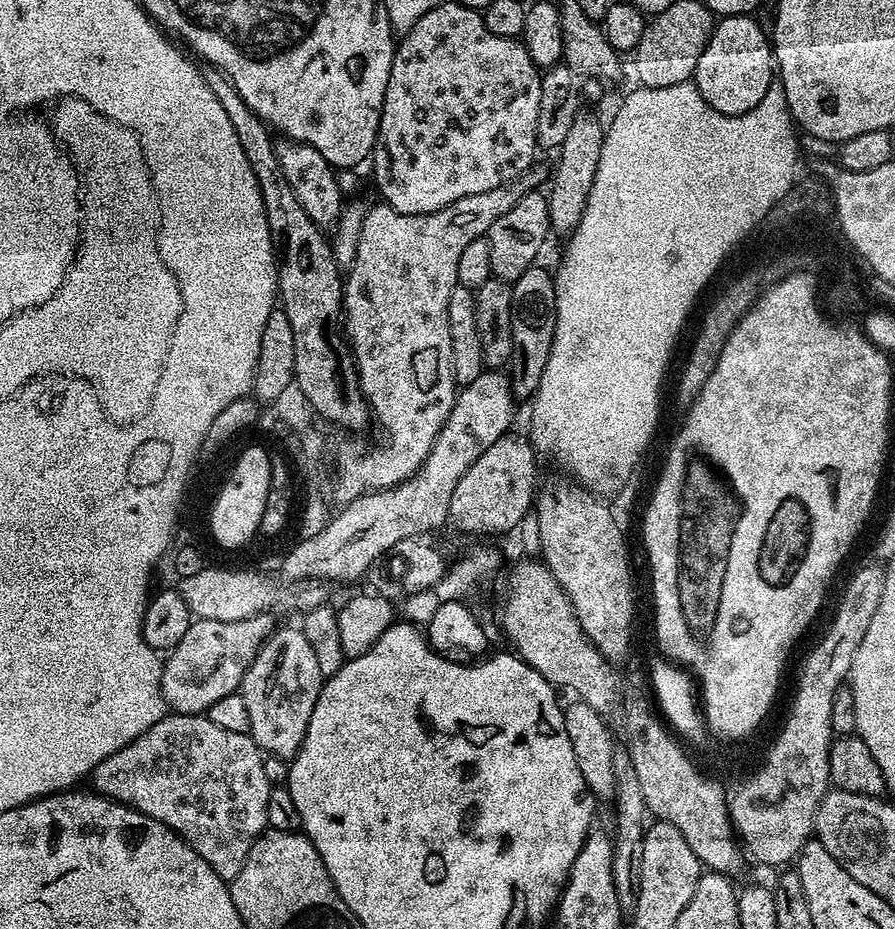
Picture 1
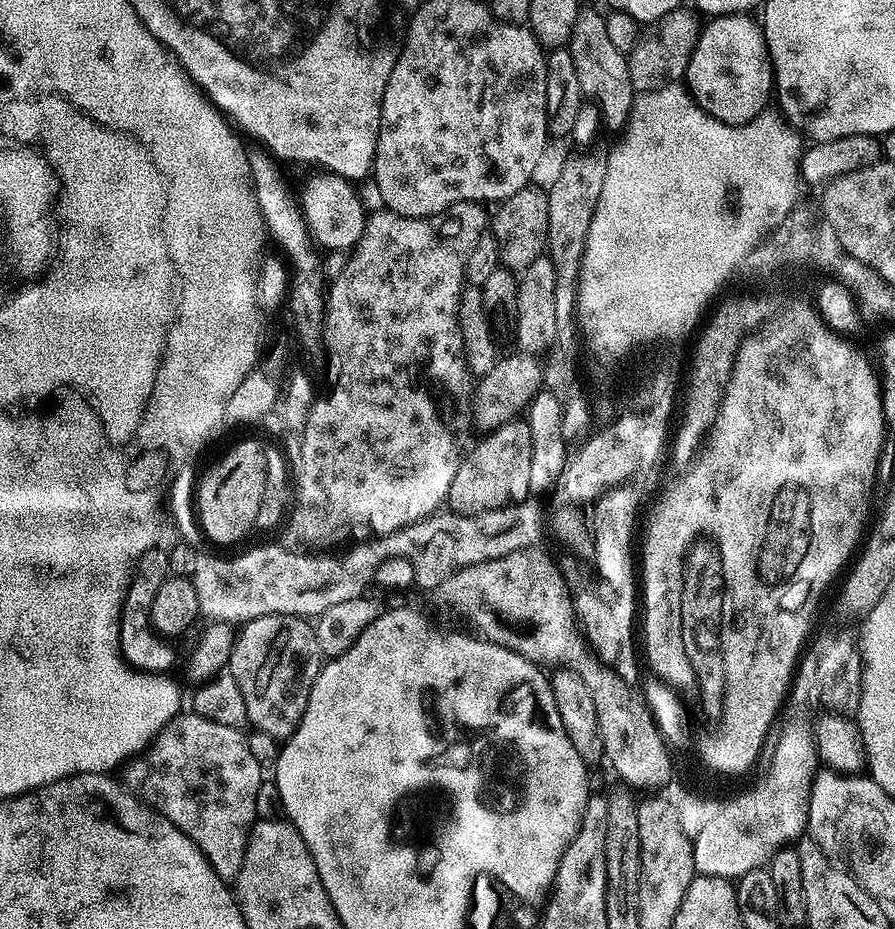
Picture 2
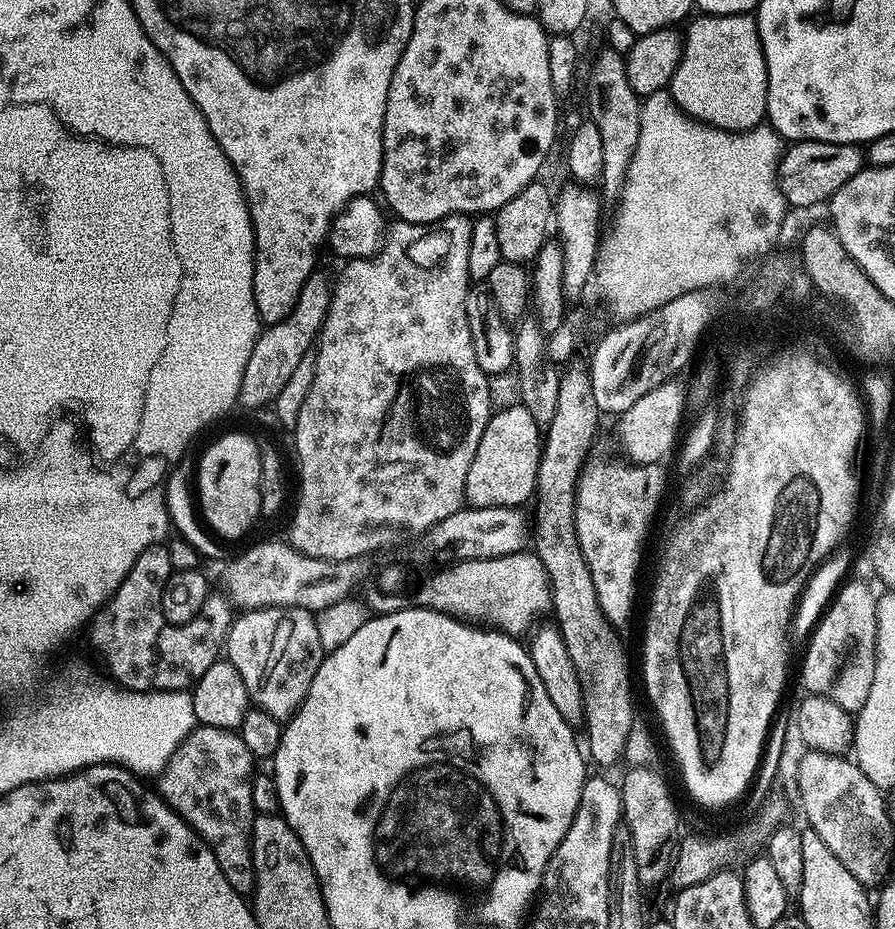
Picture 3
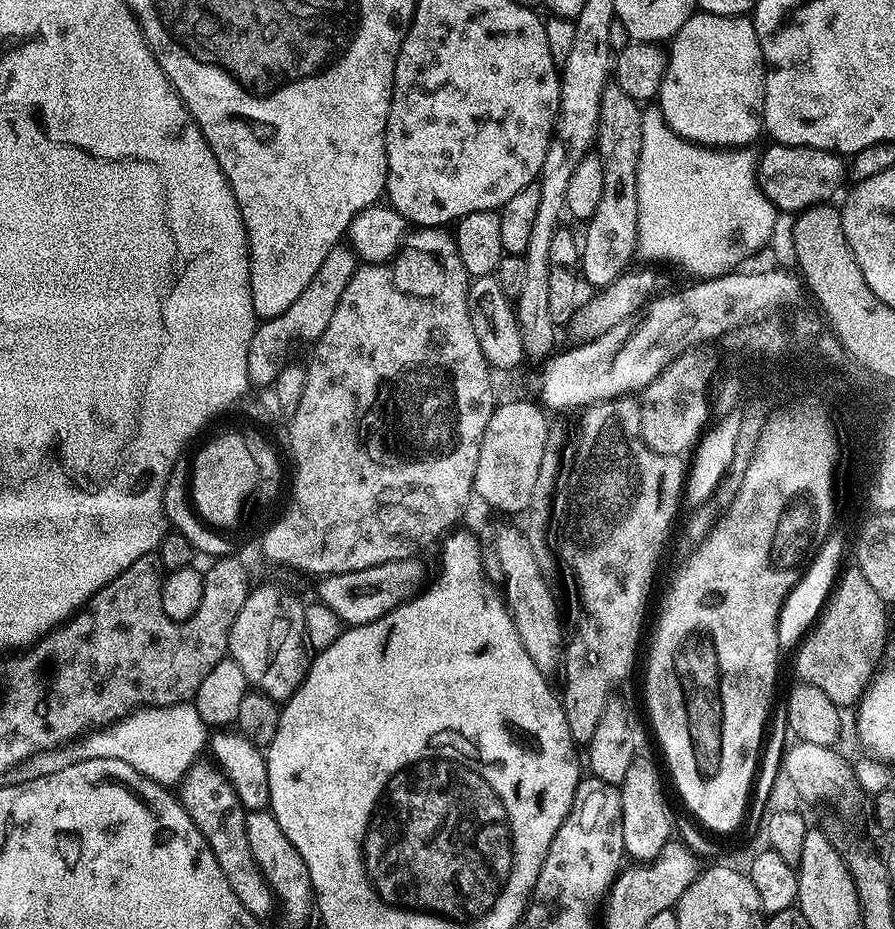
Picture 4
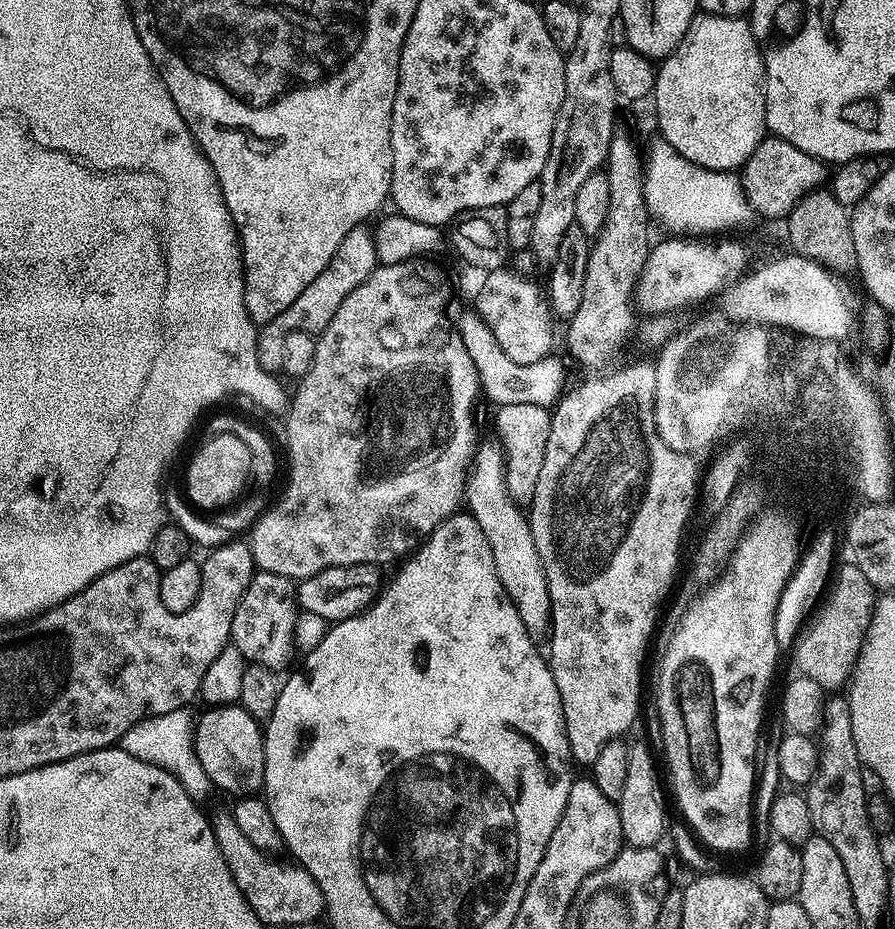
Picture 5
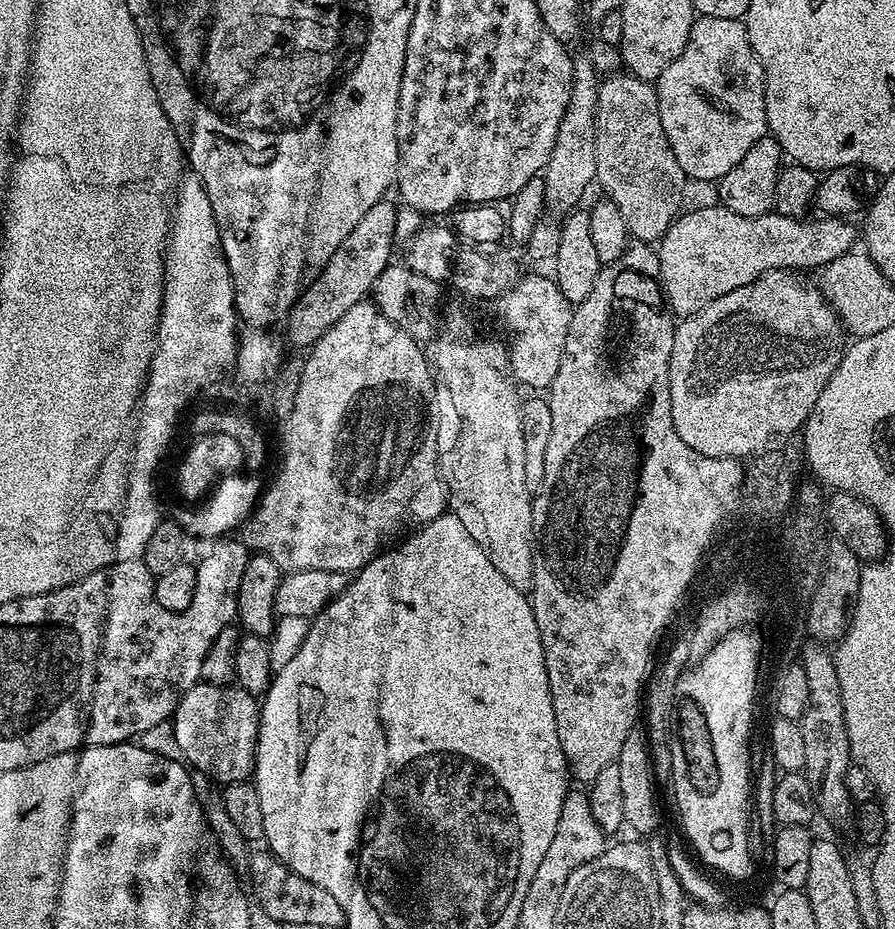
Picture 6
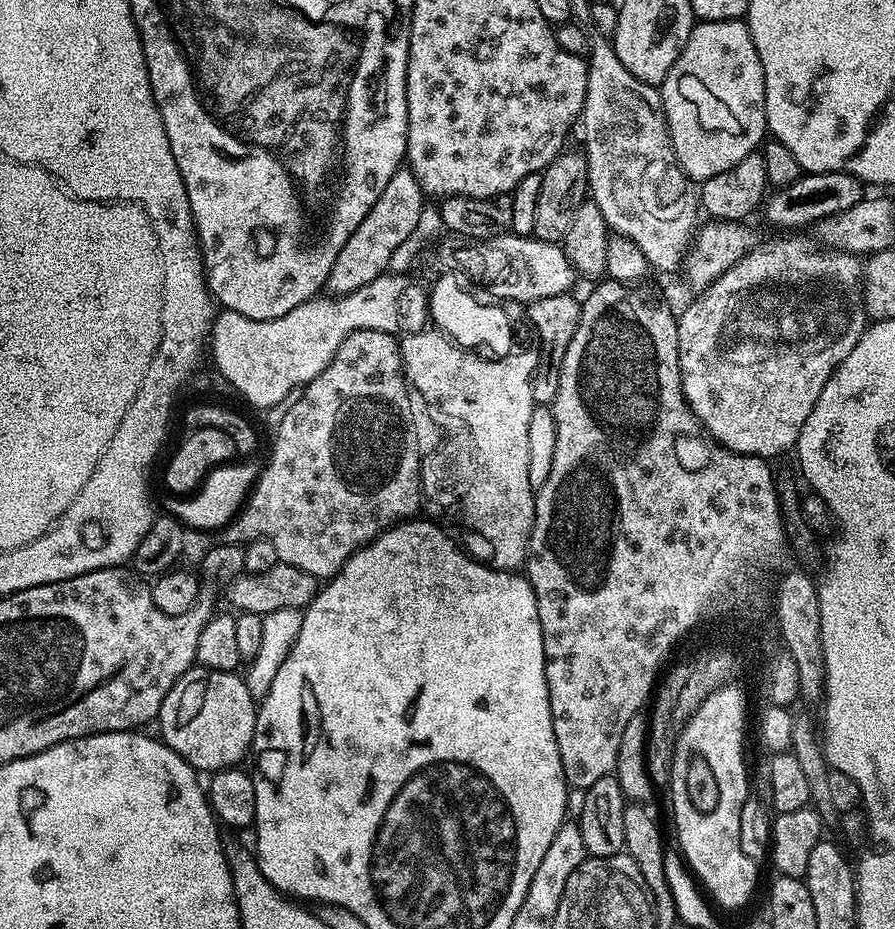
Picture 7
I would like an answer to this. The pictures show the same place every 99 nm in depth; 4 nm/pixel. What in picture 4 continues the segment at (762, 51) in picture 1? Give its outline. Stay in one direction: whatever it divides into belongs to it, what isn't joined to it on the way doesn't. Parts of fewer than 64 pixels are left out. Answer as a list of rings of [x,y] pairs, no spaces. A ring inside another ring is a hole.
[[[697,11],[682,26],[682,30],[678,30],[678,34],[672,37],[670,47],[666,52],[668,65],[664,71],[660,95],[658,97],[658,107],[660,113],[664,115],[664,121],[667,122],[682,139],[688,140],[691,144],[699,144],[706,149],[740,150],[745,146],[752,146],[752,143],[754,143],[759,136],[762,136],[762,129],[764,127],[764,73],[766,71],[764,55],[758,42],[755,23],[753,23],[748,16],[719,16],[718,14]]]

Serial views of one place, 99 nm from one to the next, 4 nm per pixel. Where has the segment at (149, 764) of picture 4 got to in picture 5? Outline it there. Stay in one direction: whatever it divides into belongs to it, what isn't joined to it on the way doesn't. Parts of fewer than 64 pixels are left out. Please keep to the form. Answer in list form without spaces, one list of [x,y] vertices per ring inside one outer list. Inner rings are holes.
[[[179,708],[170,714],[155,716],[149,720],[144,720],[140,724],[135,724],[124,736],[122,747],[134,758],[142,758],[142,762],[150,762],[159,768],[166,768],[178,782],[184,785],[192,796],[192,799],[200,802],[208,791],[213,791],[213,784],[202,770],[202,762],[198,762],[196,757],[196,742],[194,739],[194,716],[191,711]]]

